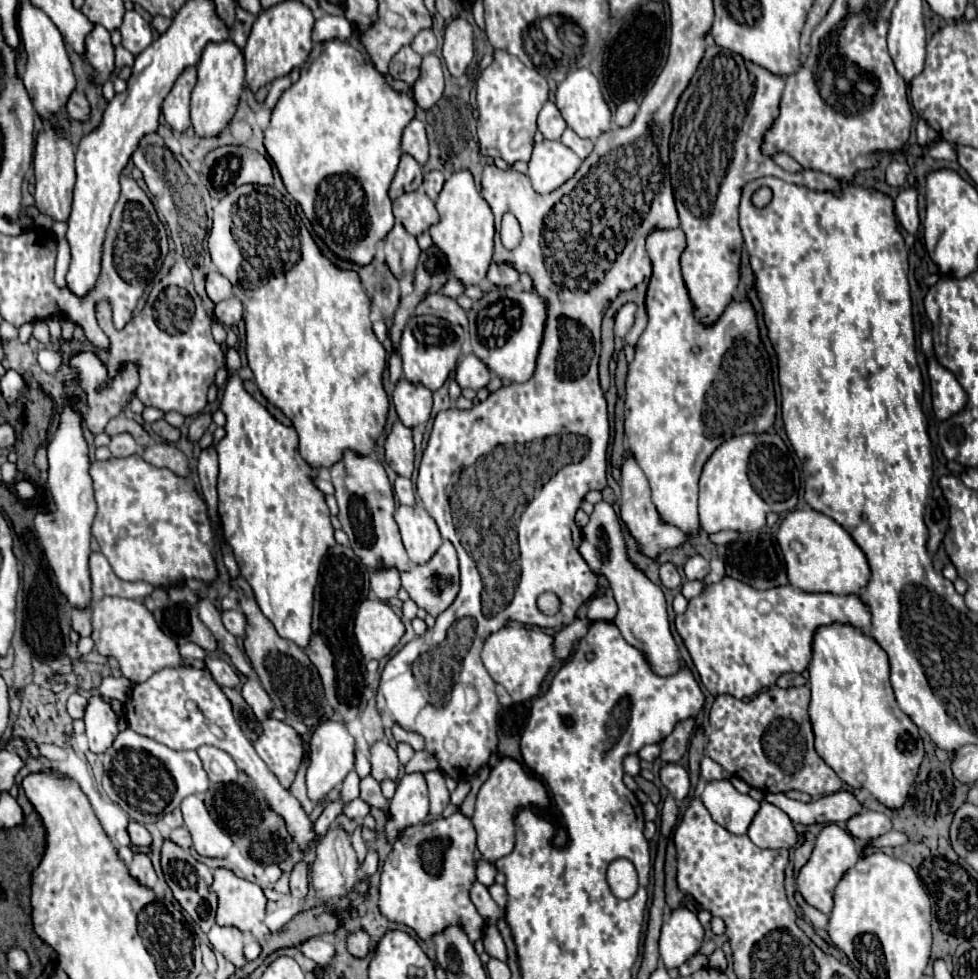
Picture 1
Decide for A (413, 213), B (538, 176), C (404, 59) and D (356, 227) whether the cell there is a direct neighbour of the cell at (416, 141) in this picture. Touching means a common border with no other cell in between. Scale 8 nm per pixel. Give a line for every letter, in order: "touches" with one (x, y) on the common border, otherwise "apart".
A: apart
B: apart
C: apart
D: touches (402, 133)

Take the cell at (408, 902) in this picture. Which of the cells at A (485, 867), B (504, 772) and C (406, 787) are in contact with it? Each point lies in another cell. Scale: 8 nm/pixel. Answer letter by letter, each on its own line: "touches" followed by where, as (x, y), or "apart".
A: touches (475, 871)
B: touches (475, 831)
C: touches (410, 826)

